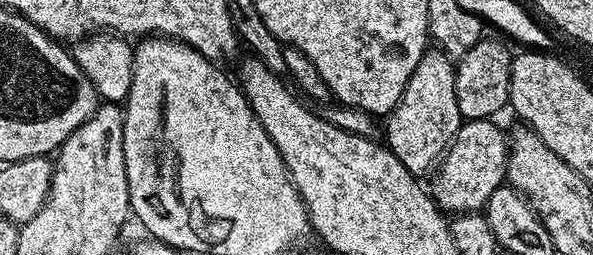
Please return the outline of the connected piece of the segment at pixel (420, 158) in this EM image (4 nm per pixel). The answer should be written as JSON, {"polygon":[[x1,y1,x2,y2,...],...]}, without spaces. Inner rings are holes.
{"polygon":[[429,48,410,75,398,106,386,117,387,146,407,170,420,178,438,165,463,123,457,104,456,71,449,56,439,49]]}

